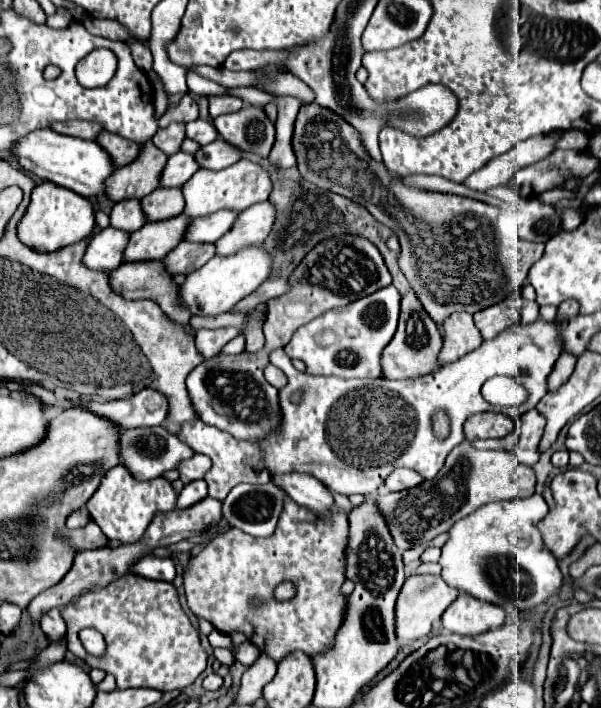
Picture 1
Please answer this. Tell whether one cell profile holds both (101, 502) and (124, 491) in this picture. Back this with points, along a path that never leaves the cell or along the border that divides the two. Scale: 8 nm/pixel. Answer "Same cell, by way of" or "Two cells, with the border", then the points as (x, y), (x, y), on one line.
Same cell, by way of (108, 503)

